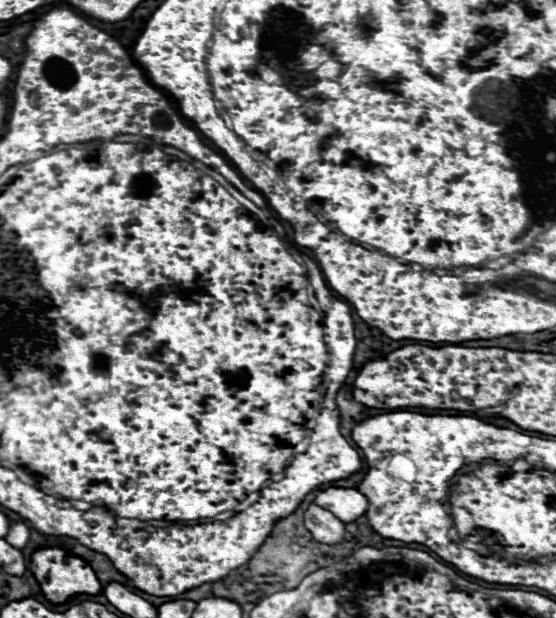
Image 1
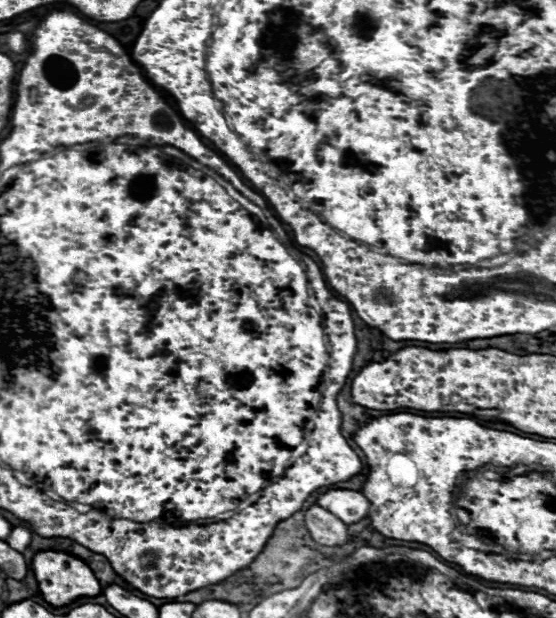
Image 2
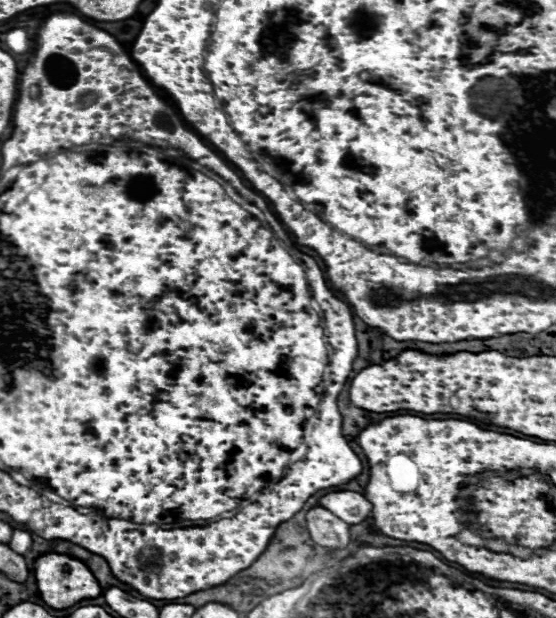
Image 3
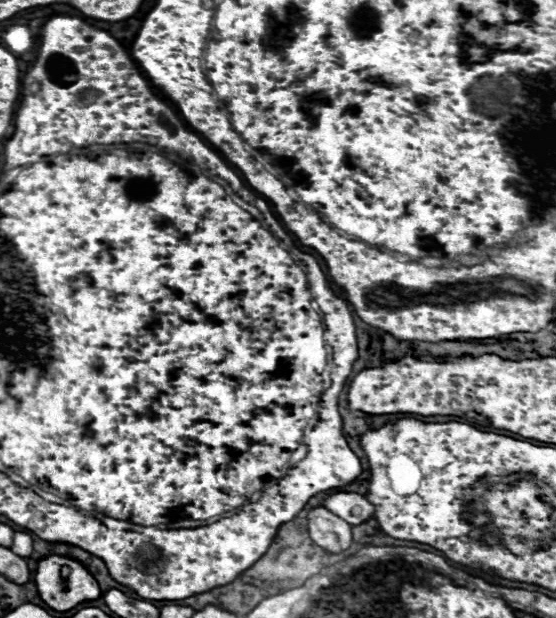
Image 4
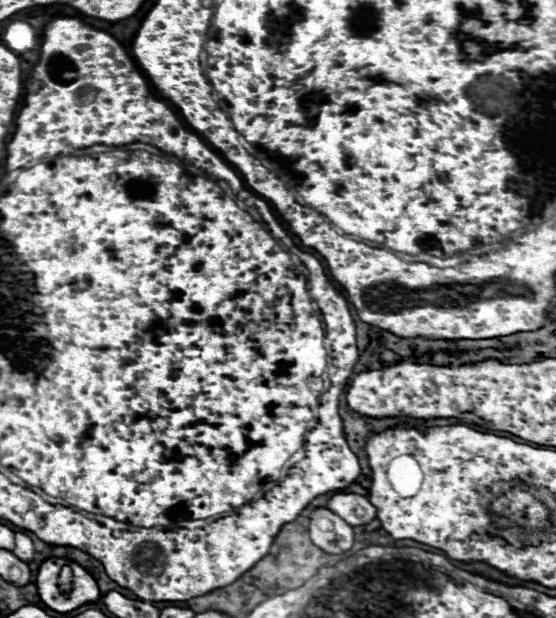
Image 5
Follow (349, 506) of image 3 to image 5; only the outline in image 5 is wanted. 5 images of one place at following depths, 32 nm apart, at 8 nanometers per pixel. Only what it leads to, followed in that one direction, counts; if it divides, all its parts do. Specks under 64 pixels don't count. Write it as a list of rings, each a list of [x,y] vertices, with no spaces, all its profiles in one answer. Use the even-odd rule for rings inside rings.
[[[334,494],[326,508],[346,520],[350,526],[362,526],[376,518],[376,508],[366,496],[360,494]]]

